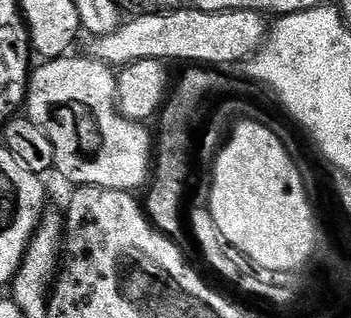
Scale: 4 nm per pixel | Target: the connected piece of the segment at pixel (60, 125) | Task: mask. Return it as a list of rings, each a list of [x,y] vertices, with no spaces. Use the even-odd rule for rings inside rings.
[[[62,56],[42,61],[41,67],[29,76],[27,91],[27,116],[38,122],[47,132],[55,148],[53,165],[74,187],[98,186],[104,190],[127,190],[137,192],[151,177],[151,159],[155,153],[155,142],[140,122],[123,117],[117,109],[117,74],[105,63],[92,56],[73,58]]]

